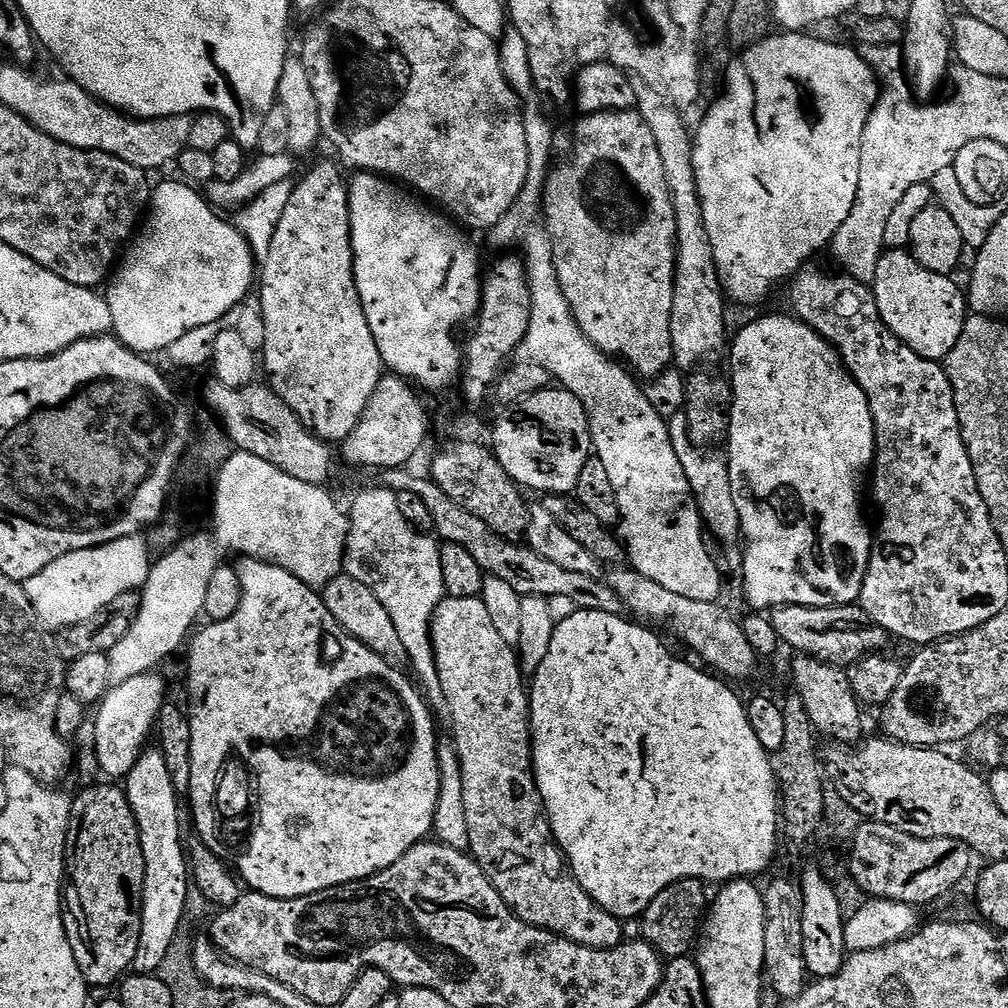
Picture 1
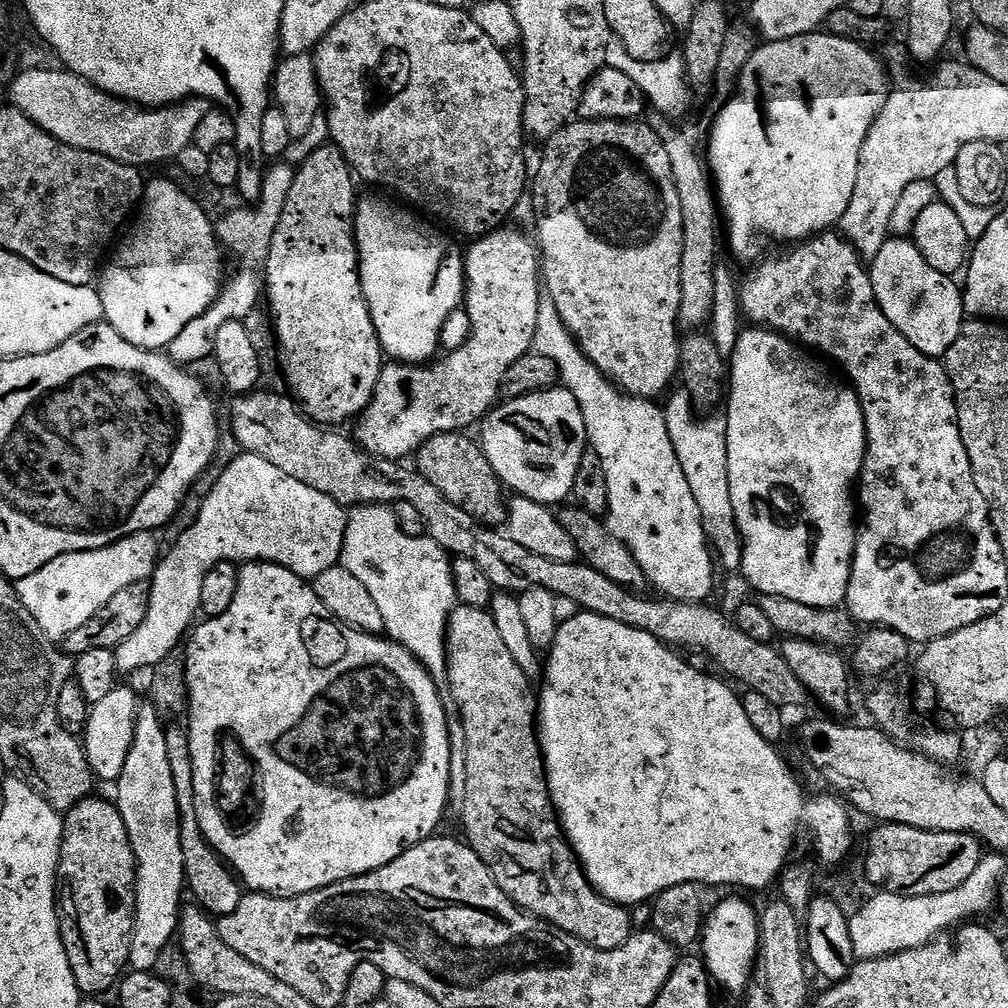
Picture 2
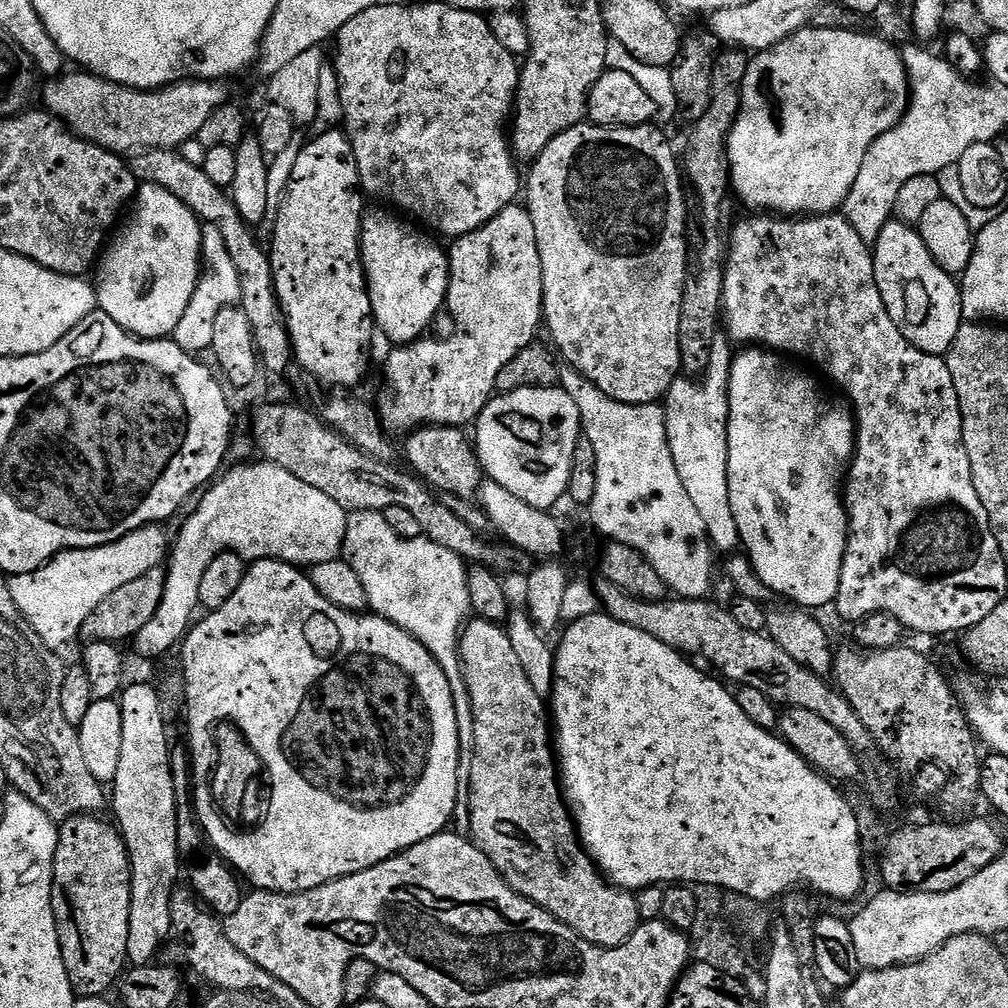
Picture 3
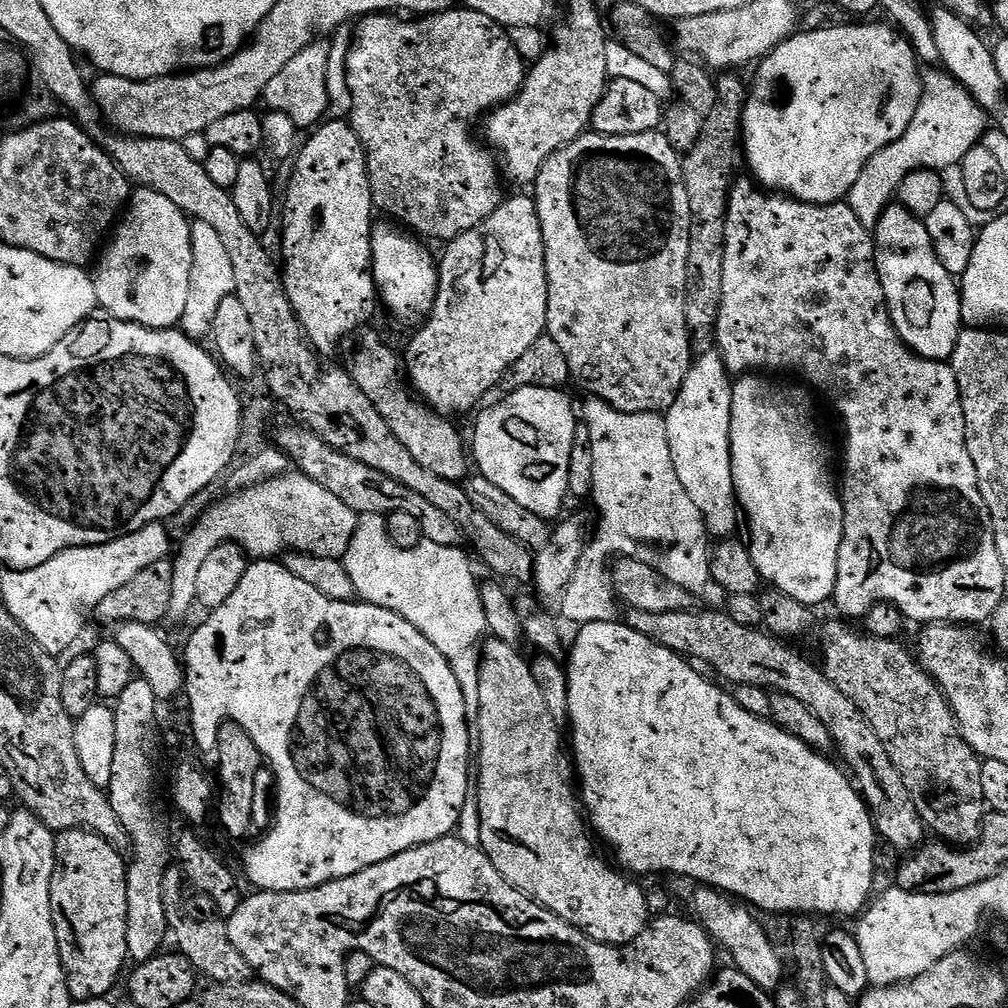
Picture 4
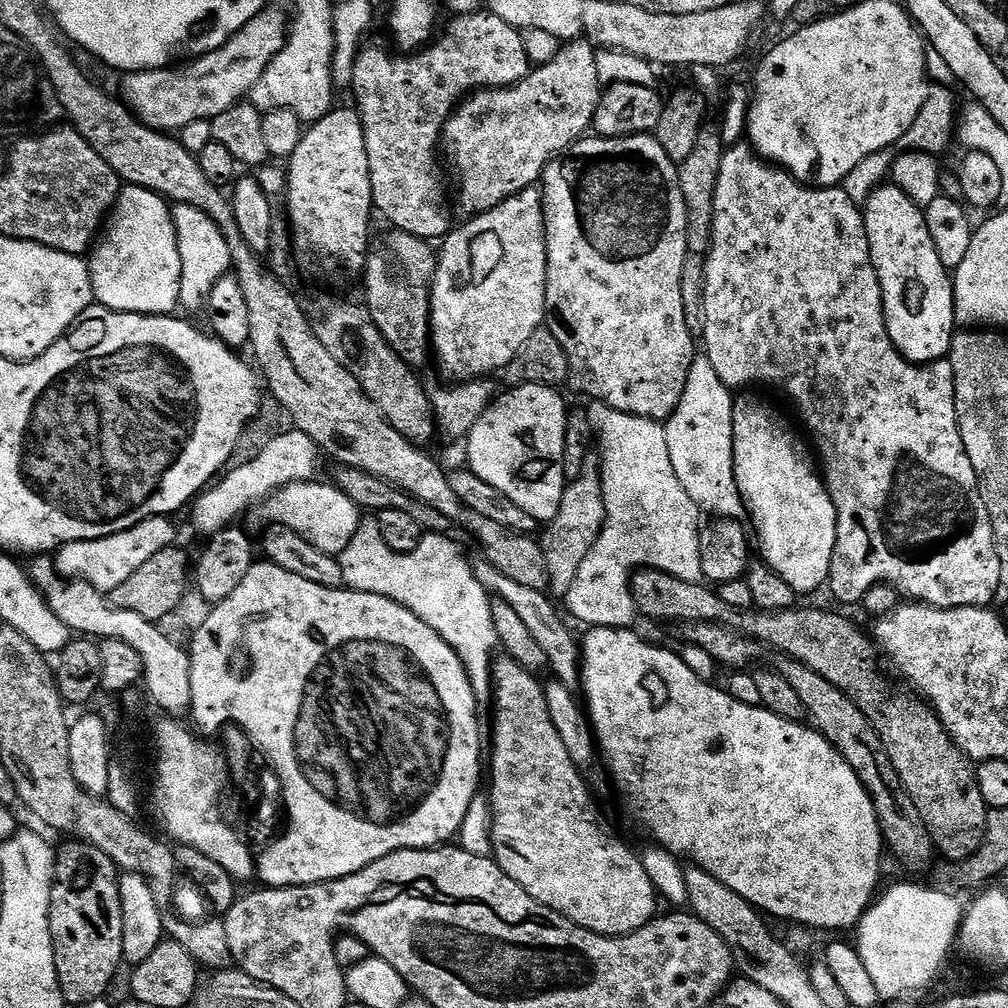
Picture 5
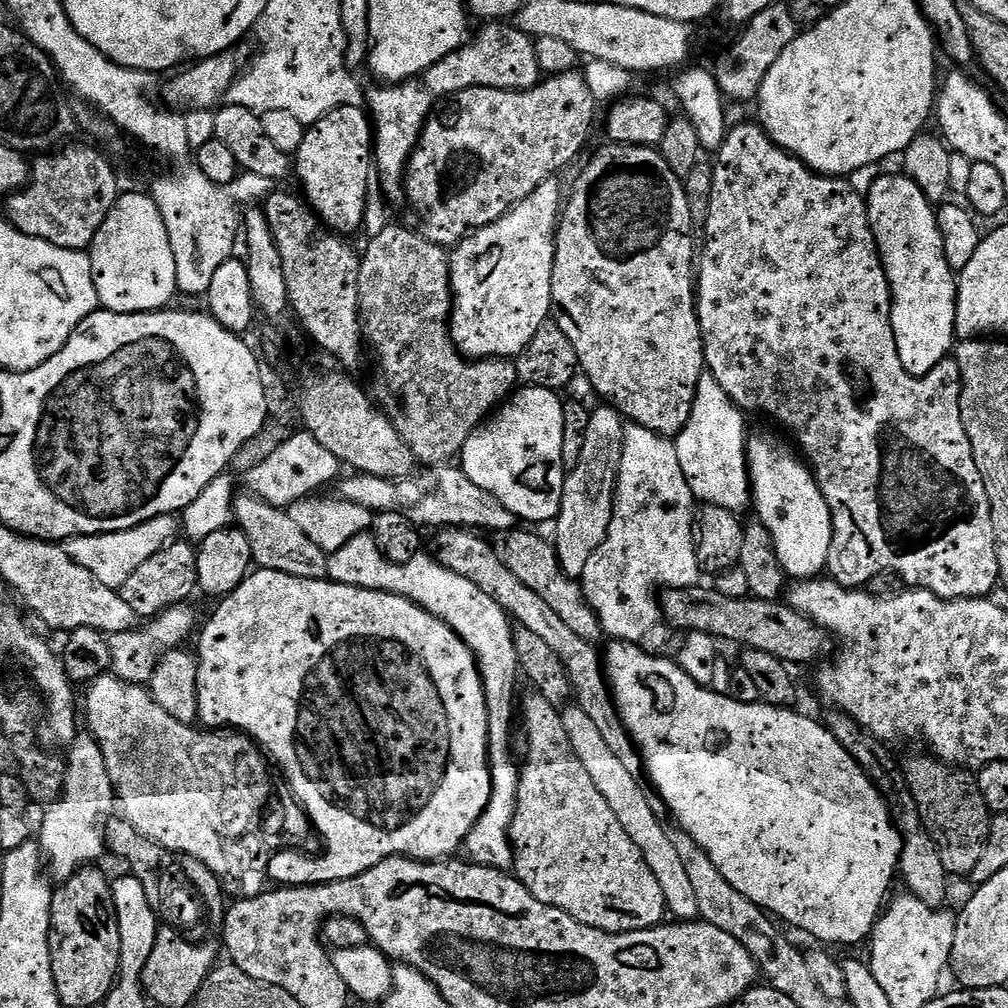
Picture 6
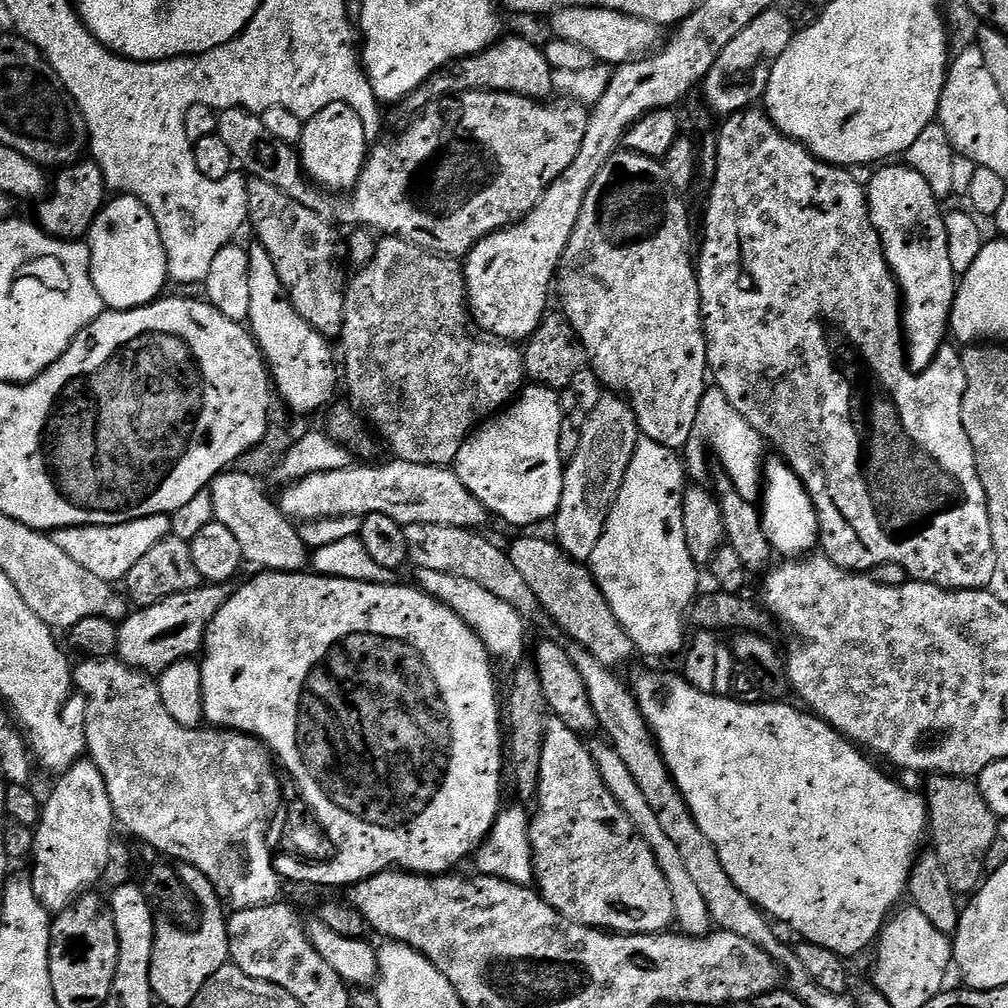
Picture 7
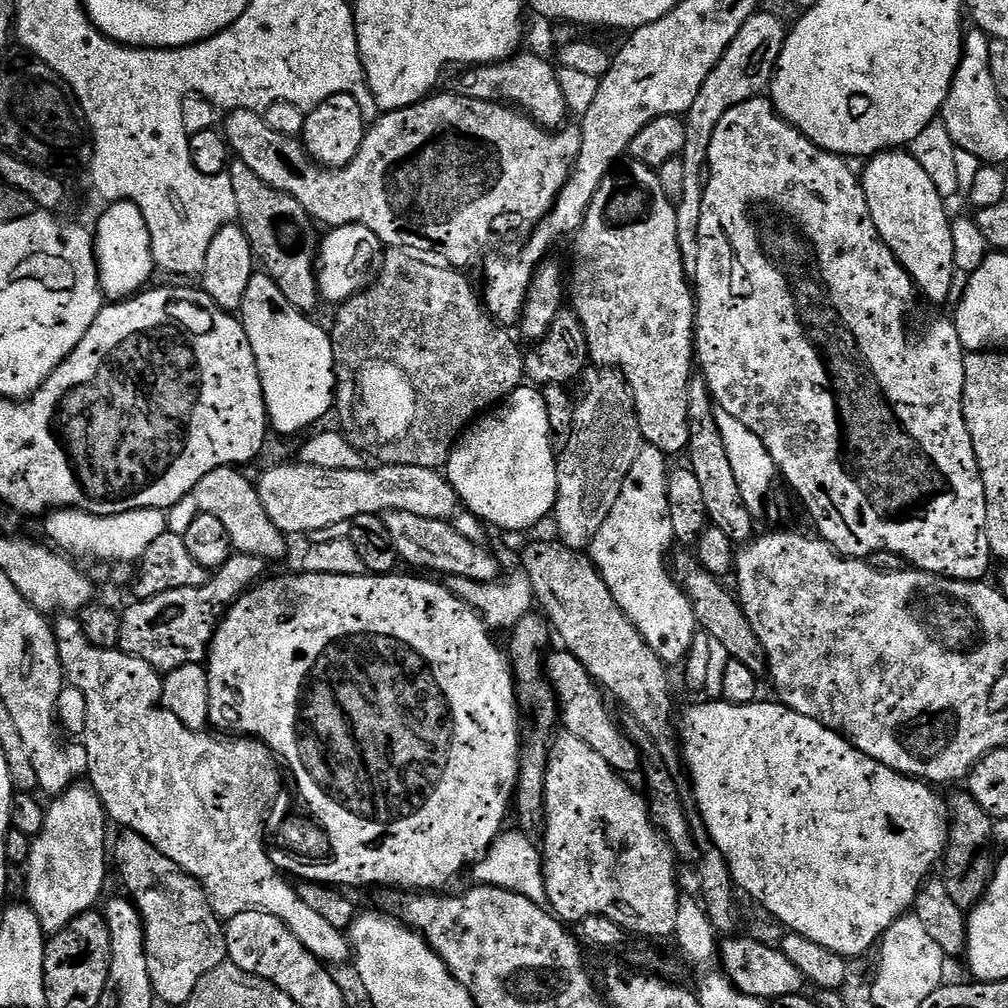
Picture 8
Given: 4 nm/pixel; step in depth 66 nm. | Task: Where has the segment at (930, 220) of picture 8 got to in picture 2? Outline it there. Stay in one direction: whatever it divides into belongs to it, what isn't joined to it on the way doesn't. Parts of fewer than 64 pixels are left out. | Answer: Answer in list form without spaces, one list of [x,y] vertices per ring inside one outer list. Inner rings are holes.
[[[889,238],[878,250],[878,258],[870,261],[870,275],[882,314],[922,354],[943,358],[954,346],[966,319],[961,285],[934,270],[908,238]]]

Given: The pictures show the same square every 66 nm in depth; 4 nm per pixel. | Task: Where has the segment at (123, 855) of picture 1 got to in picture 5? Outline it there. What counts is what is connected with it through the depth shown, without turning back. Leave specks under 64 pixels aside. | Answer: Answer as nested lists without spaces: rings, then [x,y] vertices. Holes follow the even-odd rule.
[[[68,842],[56,854],[56,879],[52,881],[52,893],[50,894],[50,934],[52,935],[52,945],[54,946],[54,958],[56,959],[56,969],[58,970],[58,982],[64,995],[65,1005],[79,1006],[82,1003],[90,1003],[95,1000],[105,999],[109,994],[108,987],[112,984],[112,979],[116,976],[116,971],[122,968],[124,951],[122,950],[122,898],[120,897],[120,877],[121,873],[116,867],[116,863],[106,856],[102,850],[98,850],[92,844],[83,842]]]

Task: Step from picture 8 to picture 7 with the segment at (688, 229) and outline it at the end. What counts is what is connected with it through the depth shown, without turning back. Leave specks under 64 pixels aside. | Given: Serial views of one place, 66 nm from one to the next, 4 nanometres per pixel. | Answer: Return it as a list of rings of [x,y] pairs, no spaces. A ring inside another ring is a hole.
[[[779,7],[770,8],[767,12],[758,14],[758,18],[754,18],[754,22],[750,22],[750,26],[746,26],[746,30],[742,30],[742,34],[738,34],[738,38],[734,38],[734,42],[730,42],[730,46],[726,46],[722,54],[718,54],[718,62],[714,62],[714,66],[710,66],[710,74],[706,74],[702,93],[704,92],[709,106],[720,115],[720,118],[733,116],[734,113],[759,105],[763,101],[764,91],[768,89],[770,82],[770,74],[774,70],[774,62],[782,58],[786,46],[790,46],[793,35],[794,26],[790,18],[786,18],[786,14],[782,14]]]

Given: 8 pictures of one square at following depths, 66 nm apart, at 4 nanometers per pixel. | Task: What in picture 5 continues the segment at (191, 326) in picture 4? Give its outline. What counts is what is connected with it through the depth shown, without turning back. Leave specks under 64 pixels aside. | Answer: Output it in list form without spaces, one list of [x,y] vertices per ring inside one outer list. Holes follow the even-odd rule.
[[[175,205],[172,208],[172,221],[176,223],[178,252],[182,254],[179,307],[188,312],[203,313],[208,307],[214,286],[218,286],[223,276],[232,272],[230,246],[226,246],[226,238],[222,238],[222,230],[214,222],[214,218],[194,206]]]

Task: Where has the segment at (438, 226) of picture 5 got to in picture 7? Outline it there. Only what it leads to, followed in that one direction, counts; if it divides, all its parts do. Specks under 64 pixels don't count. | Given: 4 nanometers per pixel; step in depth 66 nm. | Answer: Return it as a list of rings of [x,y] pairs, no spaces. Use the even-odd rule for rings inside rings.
[[[507,36],[497,40],[476,56],[464,57],[451,70],[444,70],[432,76],[418,91],[408,97],[407,107],[412,107],[412,110],[425,108],[433,100],[455,93],[457,90],[530,90],[533,97],[551,97],[554,92],[553,71],[550,62],[544,56],[543,47],[539,43],[531,44],[520,36]]]

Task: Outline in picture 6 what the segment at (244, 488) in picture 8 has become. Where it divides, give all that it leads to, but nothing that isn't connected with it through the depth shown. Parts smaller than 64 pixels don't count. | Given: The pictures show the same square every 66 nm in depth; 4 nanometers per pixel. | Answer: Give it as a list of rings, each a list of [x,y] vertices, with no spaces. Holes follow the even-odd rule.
[[[242,494],[235,497],[234,520],[250,538],[250,550],[253,561],[260,564],[261,569],[281,576],[297,576],[311,580],[327,580],[329,553],[322,551],[302,531],[302,526],[294,522],[291,511],[275,508],[253,494]]]

